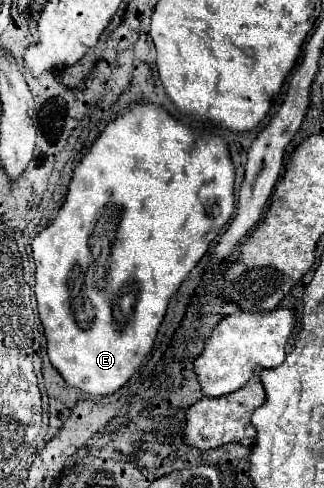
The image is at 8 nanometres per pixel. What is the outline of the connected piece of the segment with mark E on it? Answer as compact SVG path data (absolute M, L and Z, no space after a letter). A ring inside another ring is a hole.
M143 103L131 105L129 111L119 113L117 119L105 127L101 137L91 145L91 149L85 153L85 157L77 165L71 185L69 185L67 199L65 199L63 207L59 209L55 221L47 229L43 229L31 243L33 259L37 265L35 297L37 297L37 305L39 305L39 319L45 329L45 337L47 337L47 355L49 355L51 365L61 373L61 377L65 379L65 383L69 387L75 387L91 397L113 395L139 369L141 361L153 347L155 335L165 319L171 297L179 291L181 283L187 279L191 269L207 253L209 243L217 237L217 233L225 227L225 223L233 215L233 209L235 209L233 181L235 181L235 169L229 159L227 143L221 137L199 135L199 133L191 131L189 127L181 125L171 115L167 115L161 107L143 105Z

